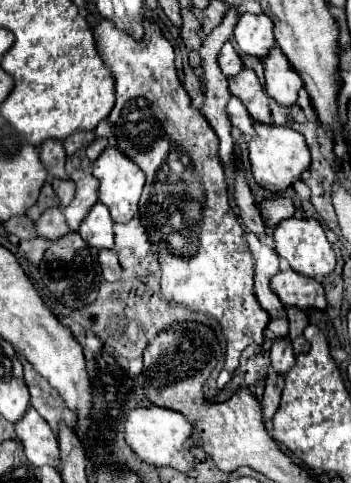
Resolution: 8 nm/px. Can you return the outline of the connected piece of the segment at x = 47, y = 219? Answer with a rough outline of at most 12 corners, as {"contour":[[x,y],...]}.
{"contour":[[60,208],[44,210],[36,234],[54,240],[70,232]]}

